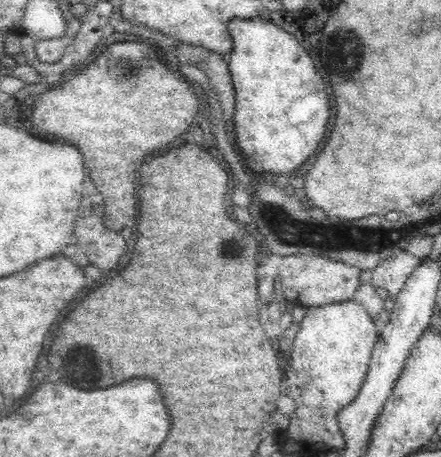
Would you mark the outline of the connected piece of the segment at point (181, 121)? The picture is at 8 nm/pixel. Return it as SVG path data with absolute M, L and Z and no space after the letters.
M122 41L107 43L105 51L78 73L75 79L69 77L69 81L61 87L50 87L33 98L33 129L63 137L83 153L85 169L104 197L103 221L110 230L121 232L119 229L133 227L135 223L135 171L139 167L137 161L141 161L143 155L149 155L157 147L167 145L175 137L179 137L185 129L189 129L193 117L199 113L199 99L191 91L189 82L185 77L169 71L157 59L151 46L135 41Z

